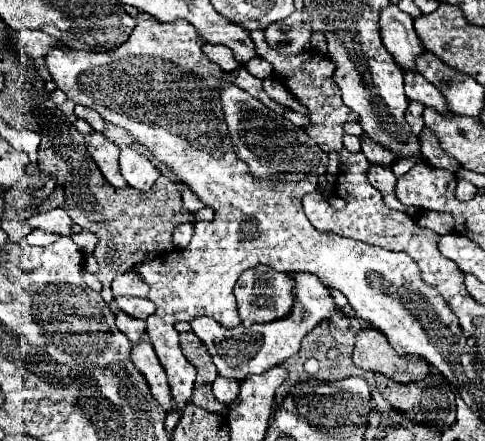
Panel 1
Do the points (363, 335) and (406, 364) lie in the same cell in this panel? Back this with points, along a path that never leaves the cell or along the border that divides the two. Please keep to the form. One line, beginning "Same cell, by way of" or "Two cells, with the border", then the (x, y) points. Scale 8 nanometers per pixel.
Same cell, by way of (379, 356)

